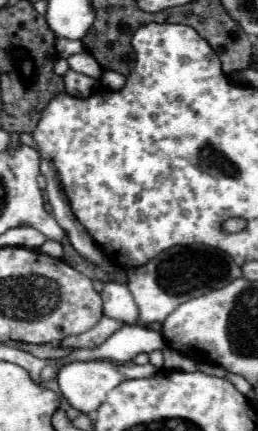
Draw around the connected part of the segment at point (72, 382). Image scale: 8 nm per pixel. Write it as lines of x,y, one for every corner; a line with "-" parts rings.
91,360
91,362
71,362
71,364
65,364
59,374
57,374
57,380
59,380
59,388
61,388
61,394
67,398
67,402
83,412
83,414
89,414
89,412
95,412
103,402
105,402
105,394
109,390
113,390
115,386
119,386
121,382
125,380
131,380
131,378
151,378
153,374
157,374
157,366
153,364
115,364
115,362
105,362
105,360

